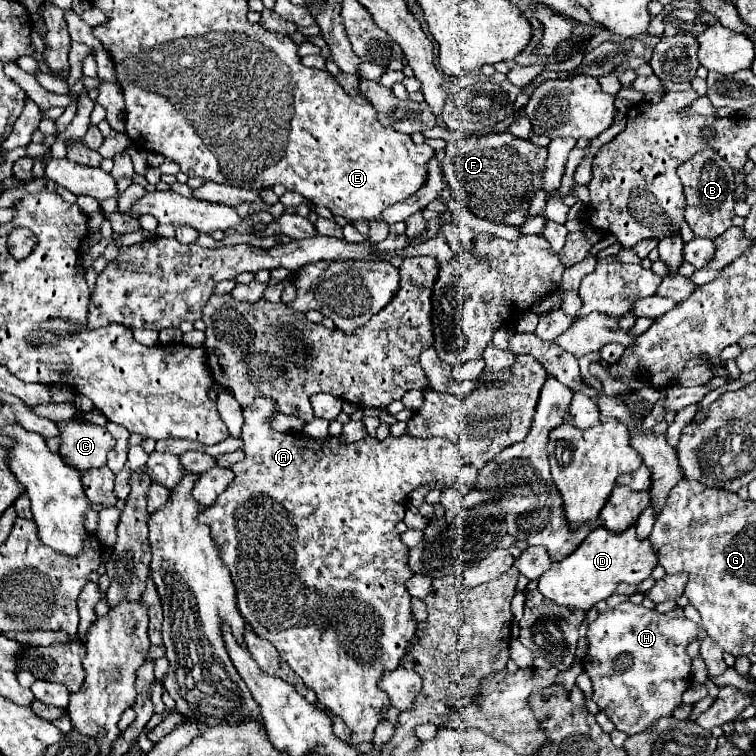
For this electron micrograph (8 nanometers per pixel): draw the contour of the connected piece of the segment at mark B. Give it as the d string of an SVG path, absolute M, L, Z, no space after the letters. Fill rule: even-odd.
M699 151L699 155L693 155L687 163L679 165L677 169L679 179L683 183L683 193L685 193L685 219L689 227L693 229L695 235L715 239L723 231L731 227L731 219L735 217L735 177L733 169L719 157L715 151Z

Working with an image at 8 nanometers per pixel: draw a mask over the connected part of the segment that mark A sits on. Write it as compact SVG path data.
M257 397L249 407L243 407L245 423L243 423L243 431L241 431L241 441L243 441L241 449L245 451L245 459L241 463L231 465L231 471L235 473L233 481L219 495L215 505L205 509L199 519L211 527L213 539L219 541L219 545L221 545L221 559L225 561L225 565L231 571L231 579L233 579L235 591L237 591L235 593L237 609L239 609L241 617L245 619L245 623L259 637L263 637L275 645L275 649L291 665L291 669L303 679L303 683L317 693L317 699L325 709L339 715L347 723L347 727L353 731L349 745L355 747L357 743L371 741L377 723L385 717L383 713L389 707L389 699L387 699L387 693L383 689L379 689L379 681L387 669L395 669L399 665L401 657L405 655L405 651L415 635L415 627L417 627L411 617L411 597L405 589L405 581L413 577L413 573L407 567L407 551L409 549L401 543L395 523L403 521L407 497L411 491L415 491L421 485L433 485L435 489L451 487L451 483L457 479L459 469L463 467L463 461L461 461L457 447L449 439L441 439L441 437L417 439L411 435L401 435L401 437L389 435L387 439L379 441L377 437L367 435L361 441L347 443L343 437L331 437L331 435L313 439L307 435L279 433L271 427L271 419L277 413L279 413L279 407L269 397Z

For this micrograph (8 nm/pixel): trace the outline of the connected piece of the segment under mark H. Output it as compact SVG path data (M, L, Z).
M629 601L611 611L599 613L599 617L589 623L589 651L583 659L583 669L593 681L593 701L615 723L617 731L623 731L627 735L645 731L653 721L671 717L673 709L681 705L681 695L691 685L691 657L687 655L687 645L697 639L697 631L697 623L689 621L681 609L659 613L655 609L645 609L643 605L633 605Z

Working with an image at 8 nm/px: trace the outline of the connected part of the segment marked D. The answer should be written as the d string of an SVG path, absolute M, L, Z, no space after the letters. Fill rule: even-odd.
M597 527L567 559L551 563L551 569L539 579L539 591L569 611L589 611L595 603L613 595L619 583L641 583L647 579L655 565L657 559L655 551L651 551L651 543L639 541L635 527L619 535Z

